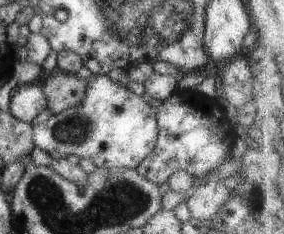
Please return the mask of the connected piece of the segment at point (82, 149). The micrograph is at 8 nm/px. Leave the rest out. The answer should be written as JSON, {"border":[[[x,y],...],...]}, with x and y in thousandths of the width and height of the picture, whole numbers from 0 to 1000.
{"border":[[[327,321],[313,350],[303,419],[275,453],[190,483],[158,521],[113,538],[120,624],[162,645],[183,679],[268,662],[282,679],[306,675],[349,718],[479,722],[549,620],[556,594],[549,466],[535,462],[504,410],[482,410],[437,363],[398,350],[377,321]]]}

